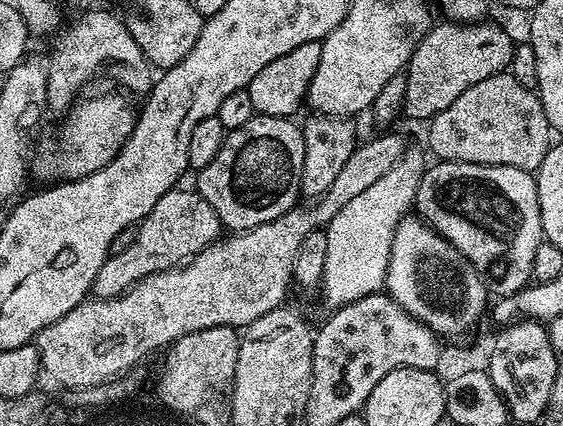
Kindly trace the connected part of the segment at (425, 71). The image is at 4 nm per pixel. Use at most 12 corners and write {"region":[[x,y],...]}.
{"region":[[441,20],[409,57],[404,117],[506,73],[515,38]]}

